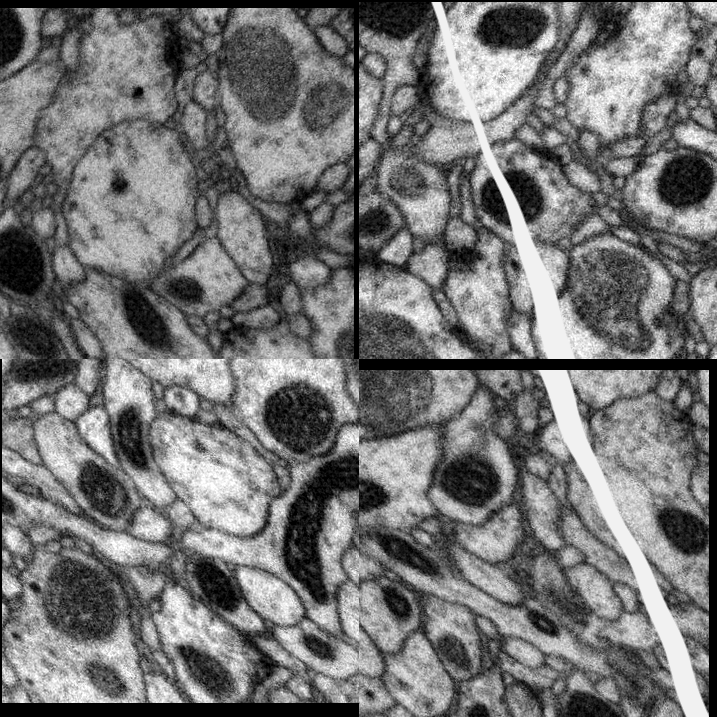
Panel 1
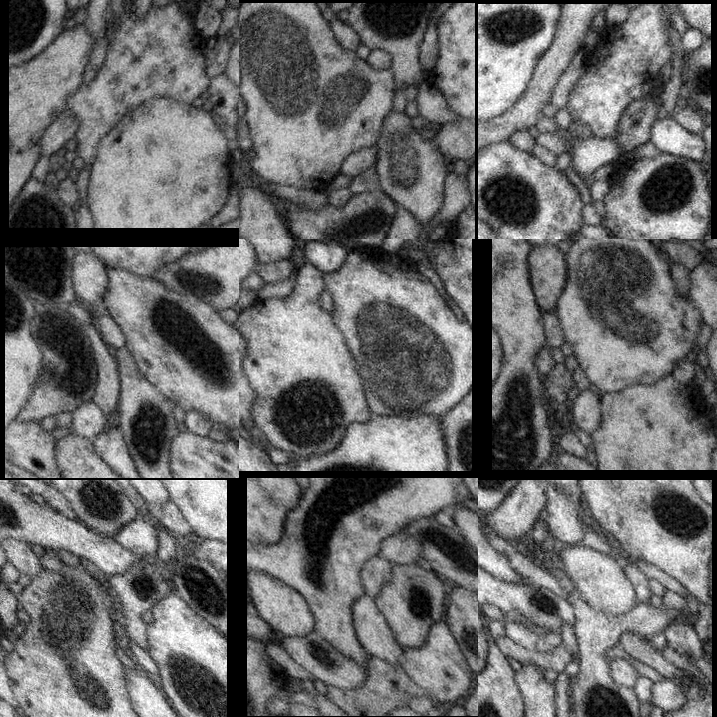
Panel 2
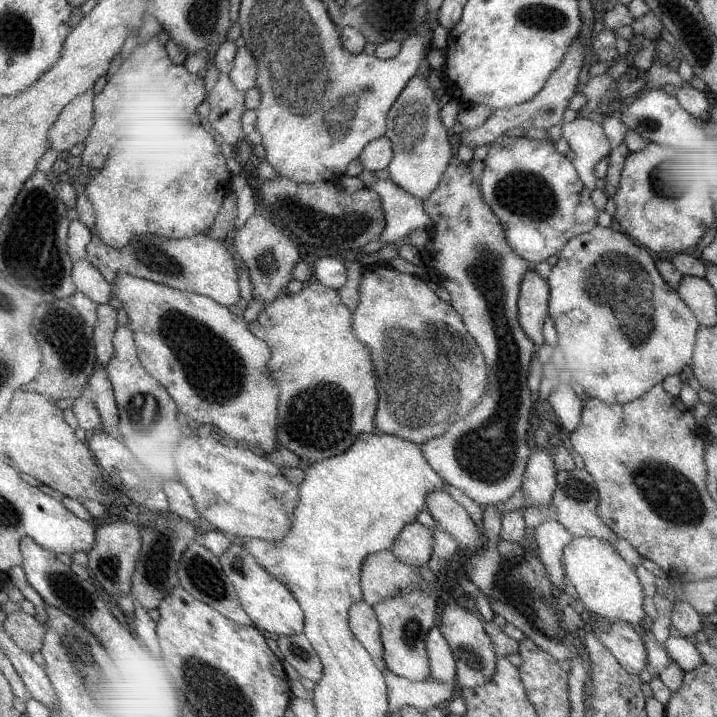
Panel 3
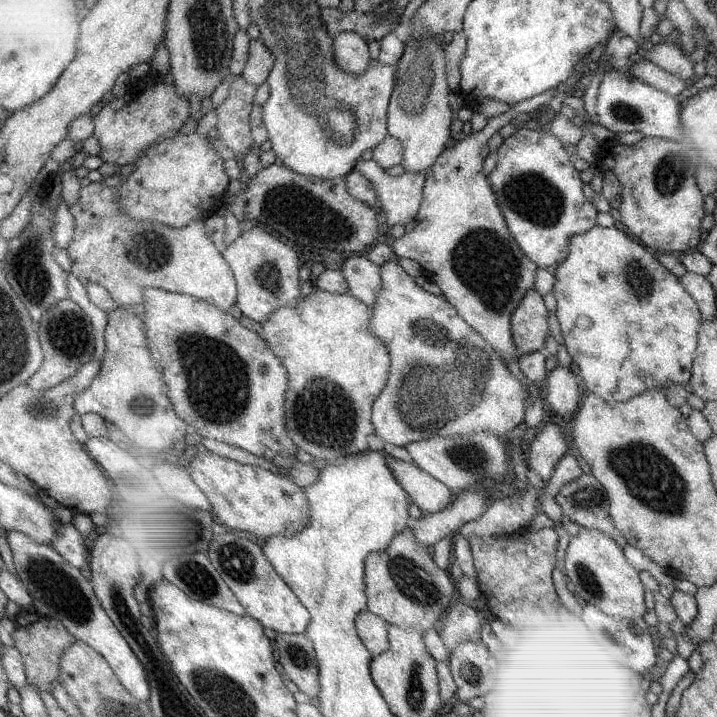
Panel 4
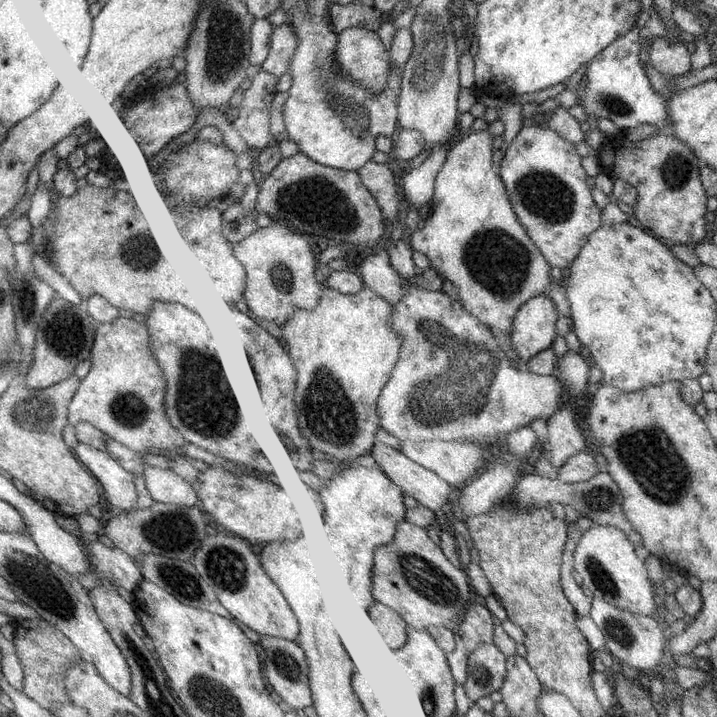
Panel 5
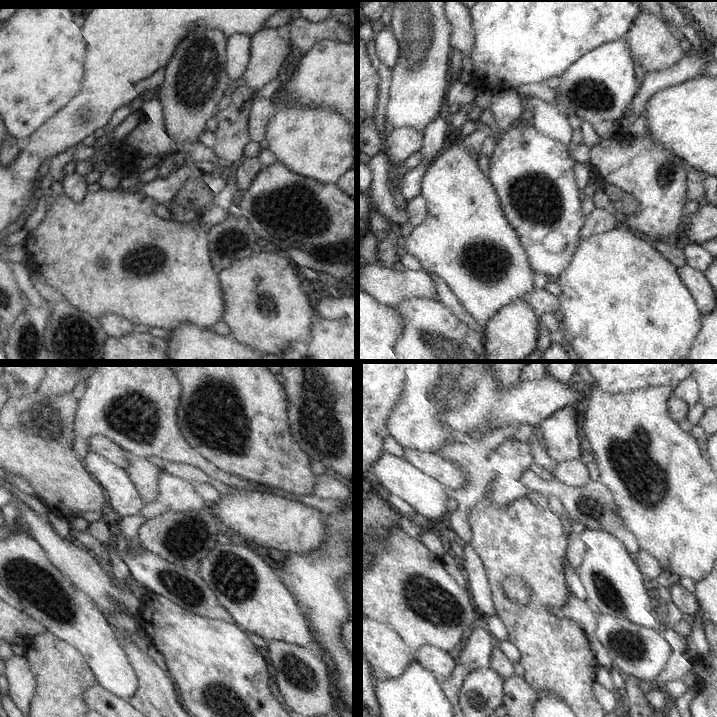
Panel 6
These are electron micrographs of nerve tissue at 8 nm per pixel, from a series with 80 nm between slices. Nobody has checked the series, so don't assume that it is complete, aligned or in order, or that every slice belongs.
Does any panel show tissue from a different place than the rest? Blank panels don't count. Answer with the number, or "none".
none

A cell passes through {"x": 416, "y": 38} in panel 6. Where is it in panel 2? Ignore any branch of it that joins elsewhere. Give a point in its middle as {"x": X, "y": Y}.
{"x": 410, "y": 171}

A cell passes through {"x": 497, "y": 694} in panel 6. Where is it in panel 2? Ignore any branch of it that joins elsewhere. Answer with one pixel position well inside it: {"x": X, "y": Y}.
{"x": 471, "y": 619}

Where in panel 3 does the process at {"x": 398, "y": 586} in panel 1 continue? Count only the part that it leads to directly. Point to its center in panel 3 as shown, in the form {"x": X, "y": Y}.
{"x": 404, "y": 620}

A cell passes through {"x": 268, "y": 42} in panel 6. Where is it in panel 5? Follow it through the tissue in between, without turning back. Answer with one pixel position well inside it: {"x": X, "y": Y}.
{"x": 283, "y": 44}

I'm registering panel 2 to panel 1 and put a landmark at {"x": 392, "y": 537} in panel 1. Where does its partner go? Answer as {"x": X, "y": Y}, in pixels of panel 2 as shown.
{"x": 421, "y": 520}

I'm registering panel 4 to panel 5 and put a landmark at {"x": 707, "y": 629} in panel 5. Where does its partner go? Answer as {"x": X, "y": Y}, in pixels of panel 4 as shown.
{"x": 703, "y": 631}

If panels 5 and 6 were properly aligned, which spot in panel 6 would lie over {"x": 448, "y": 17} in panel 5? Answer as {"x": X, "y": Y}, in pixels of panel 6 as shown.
{"x": 434, "y": 18}

